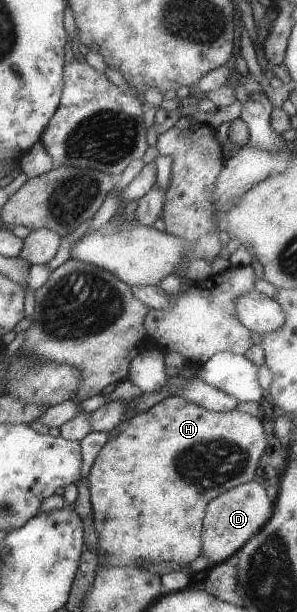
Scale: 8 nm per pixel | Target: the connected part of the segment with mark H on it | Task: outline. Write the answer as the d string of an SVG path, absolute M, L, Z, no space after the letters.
M179 395L167 397L161 402L156 403L146 412L139 413L129 419L120 429L117 436L105 443L101 452L95 458L94 464L89 474L89 488L92 500L92 509L94 516L94 526L98 533L98 550L101 553L97 555L99 565L96 570L102 567L103 562L109 566L133 566L139 568L140 562L179 562L181 565L189 564L201 554L201 530L203 530L203 519L206 513L206 506L221 494L252 481L257 472L259 459L263 456L267 448L265 440L265 428L261 426L259 417L249 416L249 413L239 411L236 408L229 411L207 410L203 406L197 406L193 402L185 400Z

